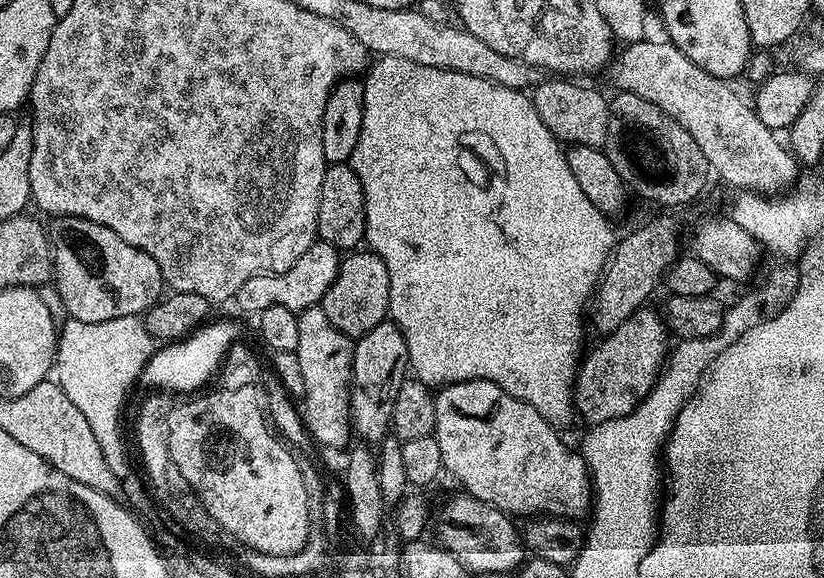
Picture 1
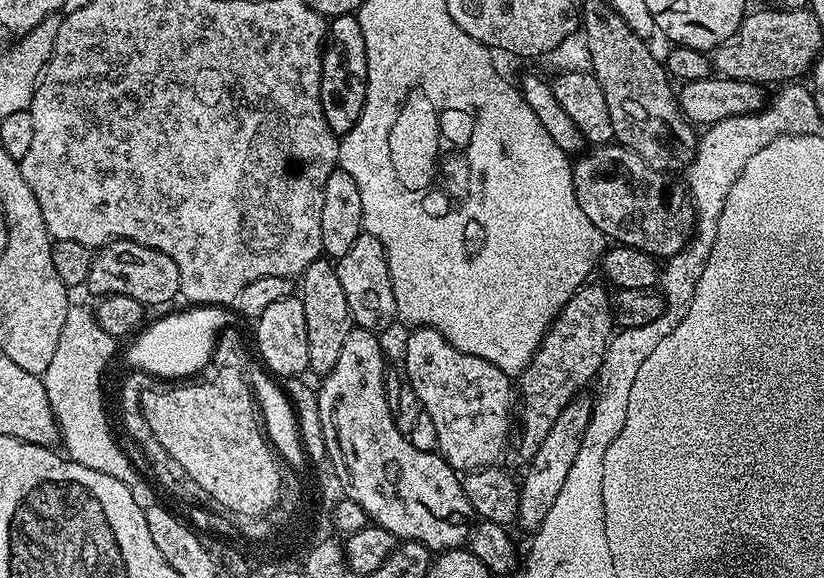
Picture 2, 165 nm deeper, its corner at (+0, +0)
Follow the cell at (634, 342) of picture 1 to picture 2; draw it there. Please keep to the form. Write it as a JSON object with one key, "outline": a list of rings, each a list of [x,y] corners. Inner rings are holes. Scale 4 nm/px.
{"outline":[[[581,394],[571,400],[566,410],[558,414],[550,434],[546,434],[546,439],[531,453],[532,461],[528,464],[528,473],[520,482],[517,516],[519,528],[535,532],[540,528],[542,519],[550,512],[550,507],[554,506],[554,501],[566,482],[566,474],[570,474],[570,466],[574,466],[574,458],[578,458],[578,450],[582,448],[582,438],[586,434],[588,424],[592,421],[593,401],[587,400],[586,397],[587,395]]]}

